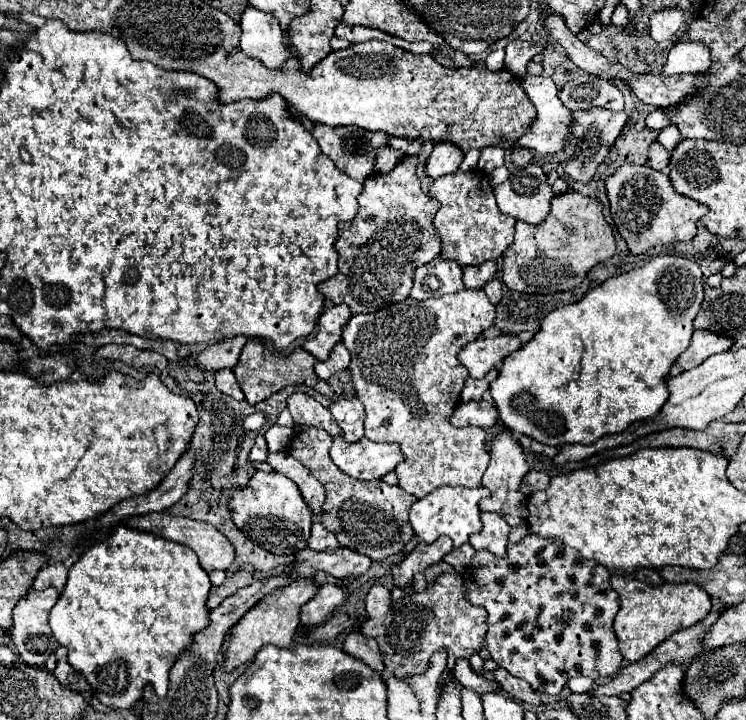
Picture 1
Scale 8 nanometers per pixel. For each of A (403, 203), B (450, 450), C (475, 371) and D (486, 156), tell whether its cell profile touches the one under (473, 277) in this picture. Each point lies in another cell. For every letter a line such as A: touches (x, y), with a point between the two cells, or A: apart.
A: apart
B: touches (473, 288)
C: apart
D: apart

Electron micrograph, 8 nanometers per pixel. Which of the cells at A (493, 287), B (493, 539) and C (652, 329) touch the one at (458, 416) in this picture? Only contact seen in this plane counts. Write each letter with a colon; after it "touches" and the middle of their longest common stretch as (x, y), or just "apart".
A: apart
B: apart
C: touches (495, 406)

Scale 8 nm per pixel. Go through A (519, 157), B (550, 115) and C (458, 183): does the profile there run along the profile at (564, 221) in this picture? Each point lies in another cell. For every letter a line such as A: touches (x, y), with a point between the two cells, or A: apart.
A: apart
B: apart
C: touches (513, 238)

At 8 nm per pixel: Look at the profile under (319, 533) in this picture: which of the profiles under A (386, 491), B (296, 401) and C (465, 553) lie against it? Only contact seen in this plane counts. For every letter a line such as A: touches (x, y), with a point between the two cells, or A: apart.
A: touches (329, 530)
B: apart
C: apart

